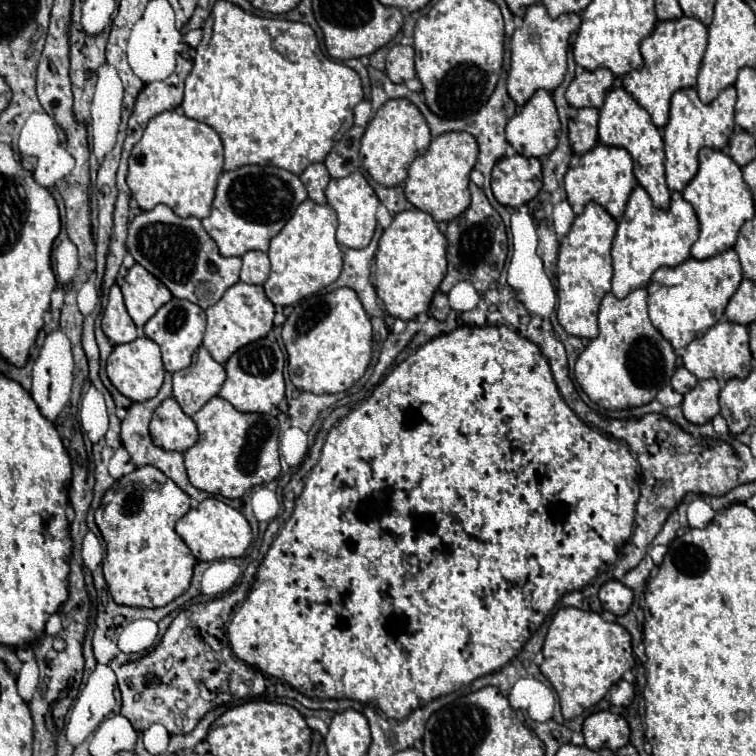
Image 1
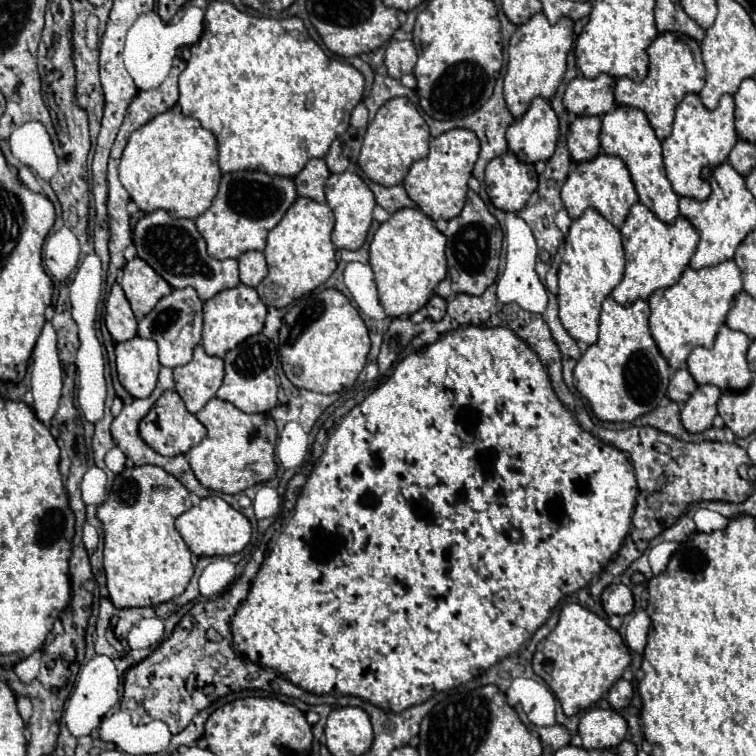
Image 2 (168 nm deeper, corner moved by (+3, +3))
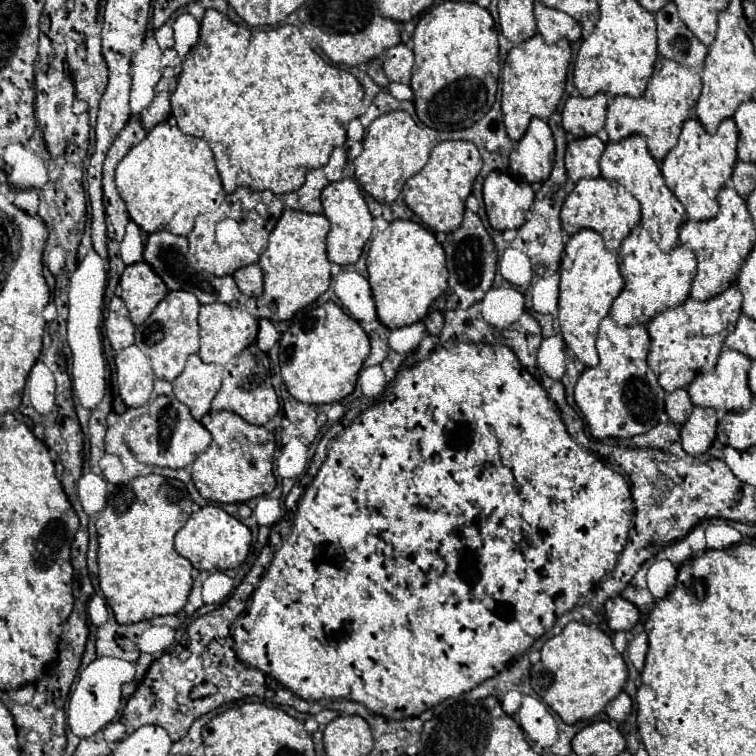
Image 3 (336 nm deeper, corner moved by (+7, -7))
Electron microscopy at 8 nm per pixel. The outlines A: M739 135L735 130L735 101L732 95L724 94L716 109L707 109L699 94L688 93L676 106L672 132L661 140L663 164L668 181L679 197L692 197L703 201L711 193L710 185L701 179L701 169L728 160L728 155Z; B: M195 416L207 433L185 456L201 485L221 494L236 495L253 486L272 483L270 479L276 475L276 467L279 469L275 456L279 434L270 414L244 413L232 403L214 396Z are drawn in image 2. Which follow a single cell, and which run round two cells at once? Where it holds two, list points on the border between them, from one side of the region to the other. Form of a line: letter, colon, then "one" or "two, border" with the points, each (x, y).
A: one
B: one

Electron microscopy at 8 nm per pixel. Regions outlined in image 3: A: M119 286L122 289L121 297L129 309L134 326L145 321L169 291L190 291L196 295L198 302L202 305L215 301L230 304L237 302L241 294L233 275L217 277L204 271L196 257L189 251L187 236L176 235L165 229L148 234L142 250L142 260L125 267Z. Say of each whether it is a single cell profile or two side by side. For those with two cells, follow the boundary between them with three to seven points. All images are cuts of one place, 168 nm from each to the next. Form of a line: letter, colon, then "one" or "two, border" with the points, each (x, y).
A: two, border (142, 260), (156, 275), (169, 290)

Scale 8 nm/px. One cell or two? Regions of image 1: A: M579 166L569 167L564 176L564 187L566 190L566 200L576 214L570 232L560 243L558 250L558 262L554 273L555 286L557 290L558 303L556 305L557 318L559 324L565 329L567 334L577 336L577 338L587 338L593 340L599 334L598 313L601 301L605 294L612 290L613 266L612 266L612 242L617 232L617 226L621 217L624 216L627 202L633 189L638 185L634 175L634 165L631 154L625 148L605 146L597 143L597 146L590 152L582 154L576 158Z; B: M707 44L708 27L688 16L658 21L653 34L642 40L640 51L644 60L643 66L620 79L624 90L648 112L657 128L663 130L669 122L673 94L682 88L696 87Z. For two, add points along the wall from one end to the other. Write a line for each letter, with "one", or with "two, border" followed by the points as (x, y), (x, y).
A: two, border (576, 215), (581, 213), (590, 201), (595, 201), (617, 222)
B: one

